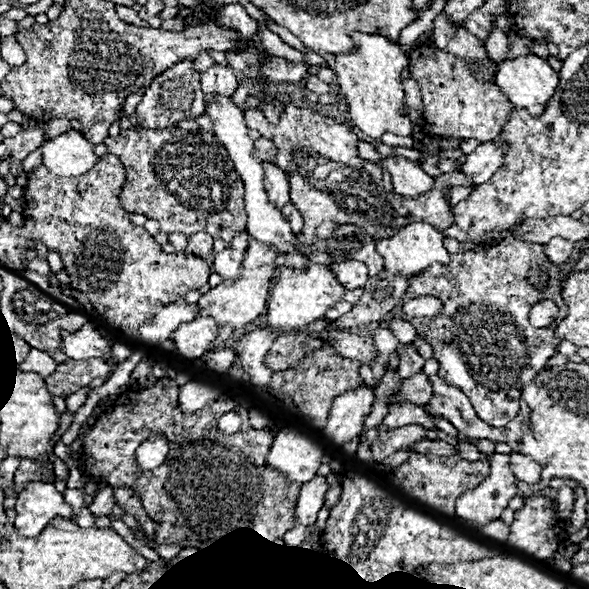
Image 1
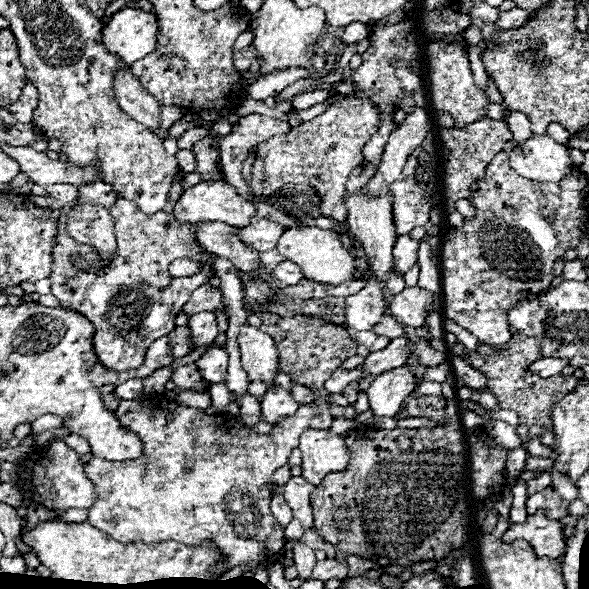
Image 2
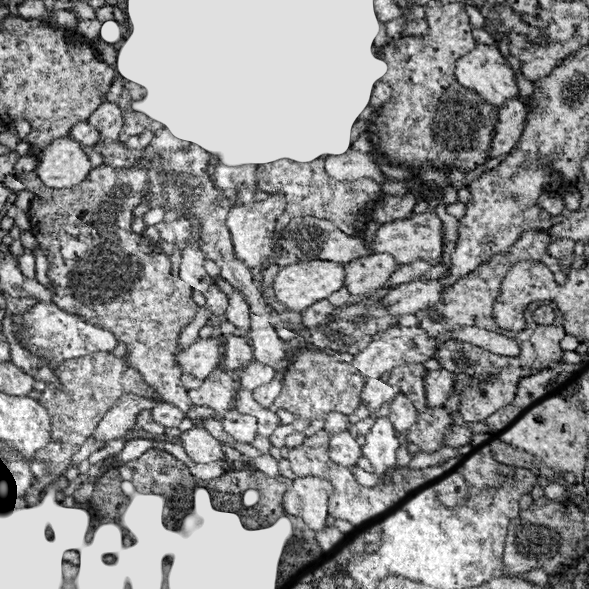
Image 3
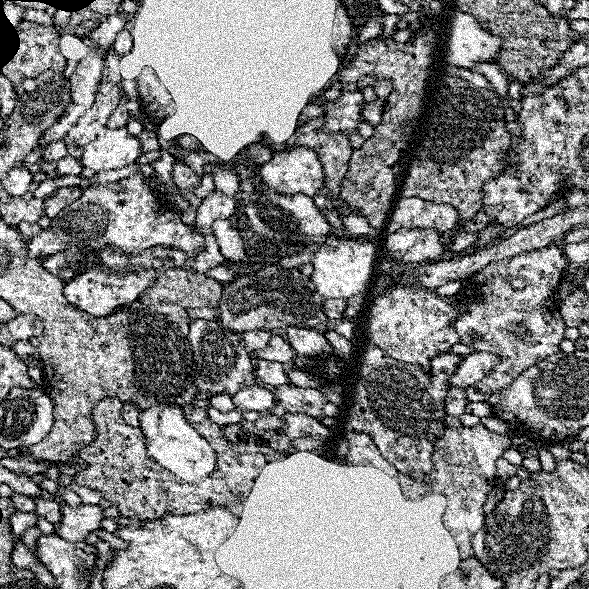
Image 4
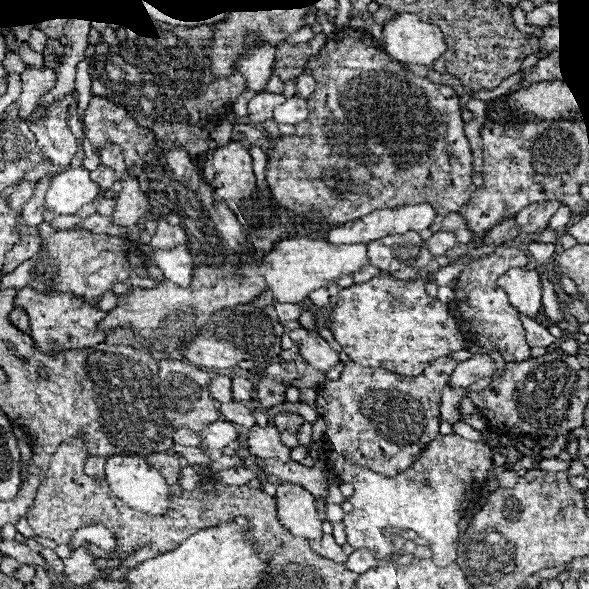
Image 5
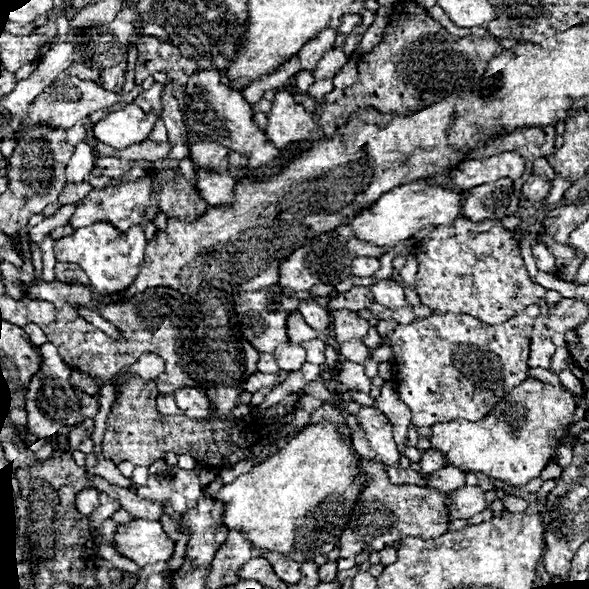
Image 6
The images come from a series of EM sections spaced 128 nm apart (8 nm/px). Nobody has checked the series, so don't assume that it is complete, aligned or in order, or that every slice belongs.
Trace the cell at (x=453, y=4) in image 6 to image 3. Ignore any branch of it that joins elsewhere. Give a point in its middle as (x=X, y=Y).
(x=485, y=70)

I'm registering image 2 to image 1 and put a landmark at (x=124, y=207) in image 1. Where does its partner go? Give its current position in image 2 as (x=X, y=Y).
(x=490, y=209)

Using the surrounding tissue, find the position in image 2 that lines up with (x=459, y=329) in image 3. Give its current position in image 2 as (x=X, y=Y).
(x=150, y=279)

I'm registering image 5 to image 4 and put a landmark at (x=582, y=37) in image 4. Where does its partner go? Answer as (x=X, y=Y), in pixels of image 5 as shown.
(x=537, y=39)

